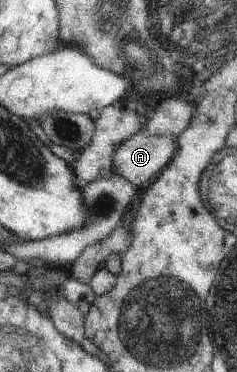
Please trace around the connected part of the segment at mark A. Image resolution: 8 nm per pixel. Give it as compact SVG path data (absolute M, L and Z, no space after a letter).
M134 134L115 151L115 170L143 190L147 181L164 171L176 155L177 148L177 137L170 134Z

